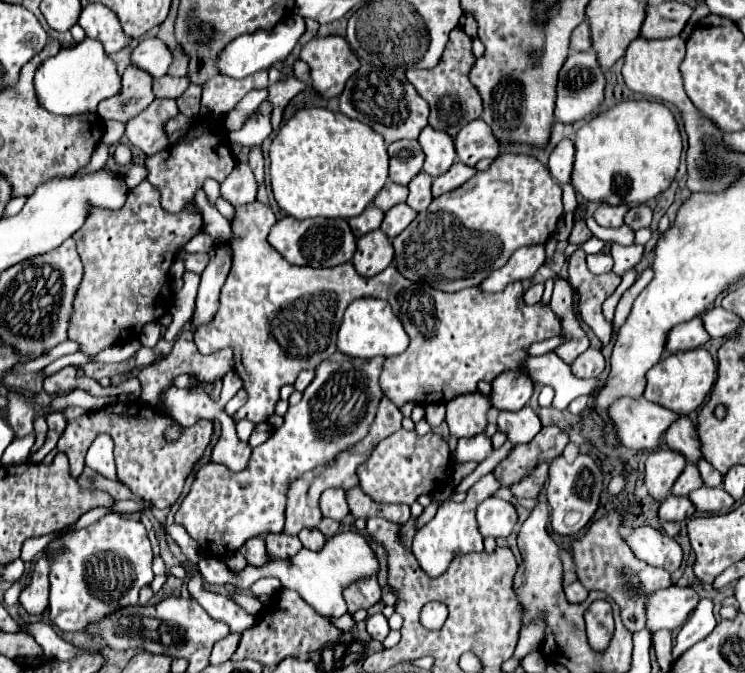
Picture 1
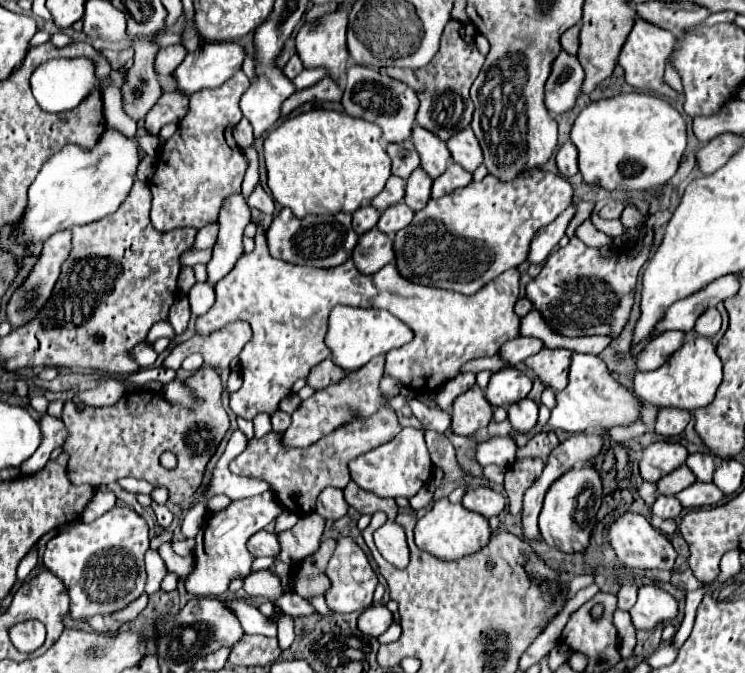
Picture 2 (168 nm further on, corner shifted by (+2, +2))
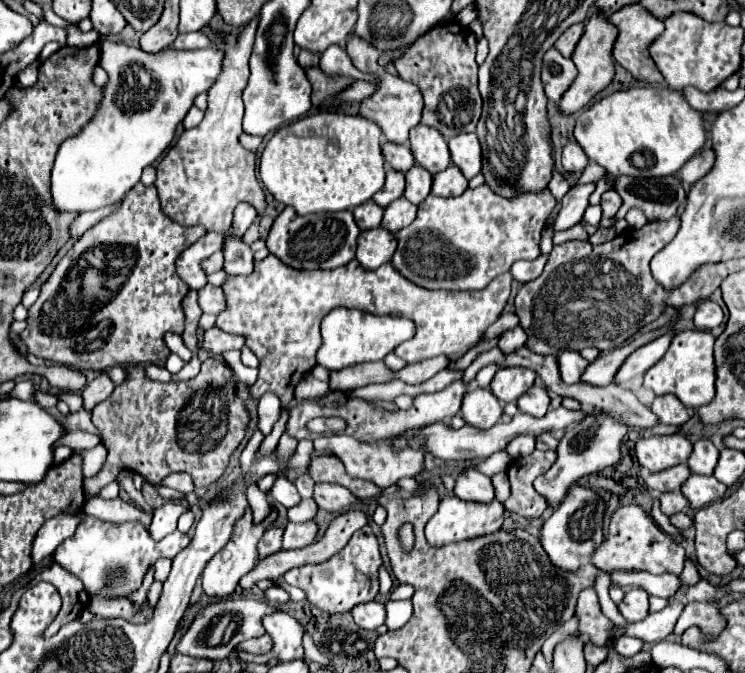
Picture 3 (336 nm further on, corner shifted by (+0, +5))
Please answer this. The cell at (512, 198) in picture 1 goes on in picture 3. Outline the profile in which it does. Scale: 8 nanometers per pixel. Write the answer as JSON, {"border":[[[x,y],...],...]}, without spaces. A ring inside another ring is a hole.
{"border":[[[488,184],[450,198],[430,194],[418,206],[416,220],[394,234],[398,248],[392,264],[410,282],[428,290],[482,290],[514,262],[540,256],[540,232],[554,206],[556,198],[548,188],[514,198],[494,194]],[[430,274],[436,276],[428,278]]]}

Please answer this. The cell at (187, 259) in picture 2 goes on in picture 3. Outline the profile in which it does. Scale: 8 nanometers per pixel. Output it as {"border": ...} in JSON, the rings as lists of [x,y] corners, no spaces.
{"border":[[[214,252],[210,258],[206,258],[206,260],[202,262],[202,270],[208,272],[208,274],[222,270],[222,252]]]}

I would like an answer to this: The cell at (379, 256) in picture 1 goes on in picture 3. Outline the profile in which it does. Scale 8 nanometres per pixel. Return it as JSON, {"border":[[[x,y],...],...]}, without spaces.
{"border":[[[372,228],[364,230],[358,236],[358,250],[356,260],[366,270],[376,270],[382,264],[390,262],[392,254],[396,250],[396,238],[386,228]]]}

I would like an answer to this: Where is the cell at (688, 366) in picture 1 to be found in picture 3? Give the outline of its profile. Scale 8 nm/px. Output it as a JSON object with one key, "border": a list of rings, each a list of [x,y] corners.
{"border":[[[706,330],[678,332],[664,358],[644,374],[642,386],[652,390],[656,396],[674,394],[684,406],[690,408],[700,408],[710,404],[716,393],[716,365],[712,348],[714,348],[714,336]]]}

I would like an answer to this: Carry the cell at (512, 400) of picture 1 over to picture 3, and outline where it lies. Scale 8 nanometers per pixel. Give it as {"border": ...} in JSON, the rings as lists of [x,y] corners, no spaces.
{"border":[[[504,366],[494,374],[494,378],[490,382],[490,390],[502,404],[516,402],[518,396],[522,396],[524,392],[528,392],[532,388],[534,378],[536,378],[536,372],[532,372],[528,368]]]}

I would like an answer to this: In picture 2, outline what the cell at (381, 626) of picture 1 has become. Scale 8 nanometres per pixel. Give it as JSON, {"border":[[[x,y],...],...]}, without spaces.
{"border":[[[372,605],[368,609],[364,609],[358,617],[358,629],[364,635],[372,635],[378,637],[382,635],[392,623],[392,613],[388,611],[386,605]]]}

